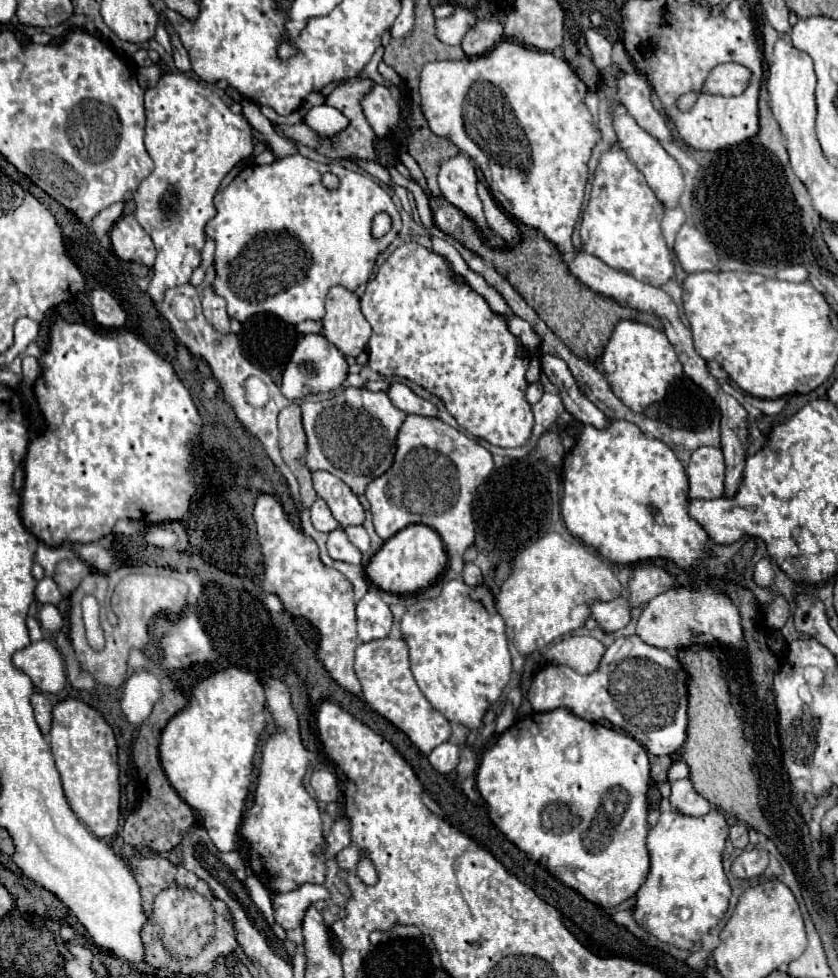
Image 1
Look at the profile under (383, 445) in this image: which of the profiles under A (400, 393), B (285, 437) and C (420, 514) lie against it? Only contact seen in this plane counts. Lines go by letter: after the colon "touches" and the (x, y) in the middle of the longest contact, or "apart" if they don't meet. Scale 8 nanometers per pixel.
A: touches (394, 404)
B: touches (306, 439)
C: touches (393, 456)

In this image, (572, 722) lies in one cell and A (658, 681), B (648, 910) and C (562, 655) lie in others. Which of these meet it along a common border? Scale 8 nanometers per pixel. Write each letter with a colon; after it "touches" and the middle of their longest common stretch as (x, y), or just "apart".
A: touches (596, 722)
B: touches (649, 862)
C: apart

